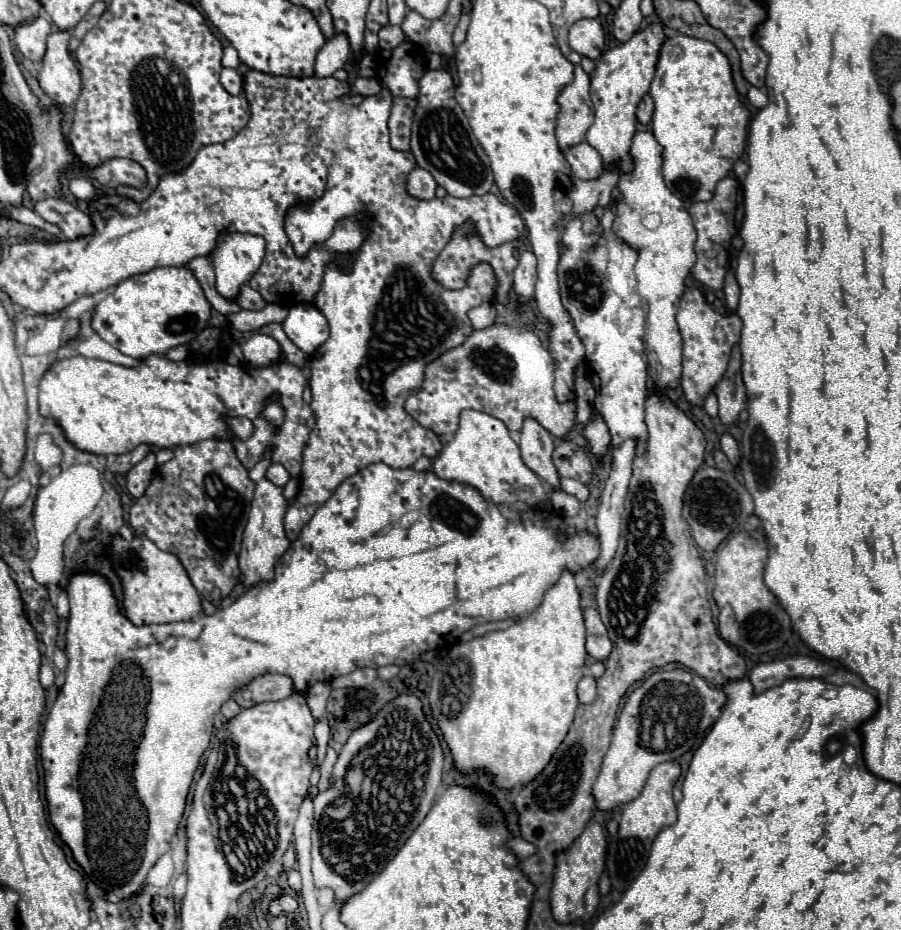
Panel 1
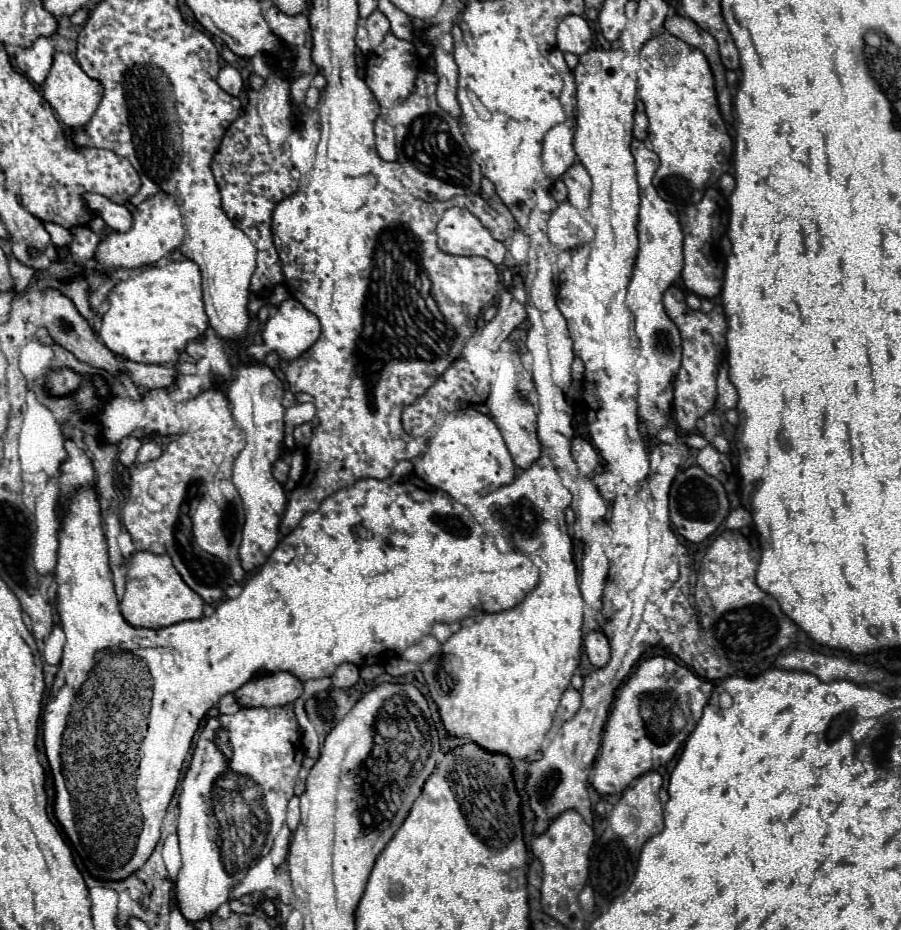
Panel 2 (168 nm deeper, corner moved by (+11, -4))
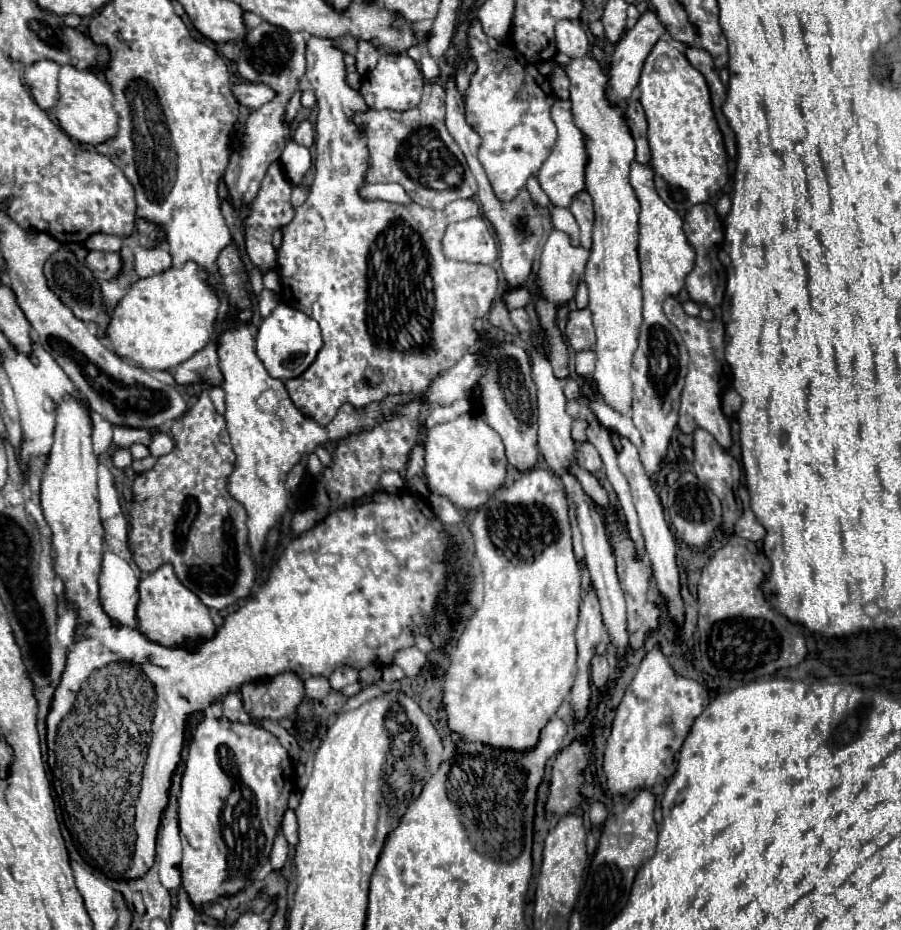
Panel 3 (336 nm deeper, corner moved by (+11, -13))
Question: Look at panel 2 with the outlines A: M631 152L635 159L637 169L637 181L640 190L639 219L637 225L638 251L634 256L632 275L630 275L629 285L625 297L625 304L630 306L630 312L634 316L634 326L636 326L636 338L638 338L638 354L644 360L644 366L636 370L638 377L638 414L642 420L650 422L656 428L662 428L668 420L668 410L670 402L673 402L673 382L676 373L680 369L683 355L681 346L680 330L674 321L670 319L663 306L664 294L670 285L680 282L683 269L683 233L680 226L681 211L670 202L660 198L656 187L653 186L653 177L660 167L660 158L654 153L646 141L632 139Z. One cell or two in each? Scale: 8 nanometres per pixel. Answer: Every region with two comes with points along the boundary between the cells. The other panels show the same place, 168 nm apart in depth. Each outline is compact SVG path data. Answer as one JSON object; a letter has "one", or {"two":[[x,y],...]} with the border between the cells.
{"A":"one"}

